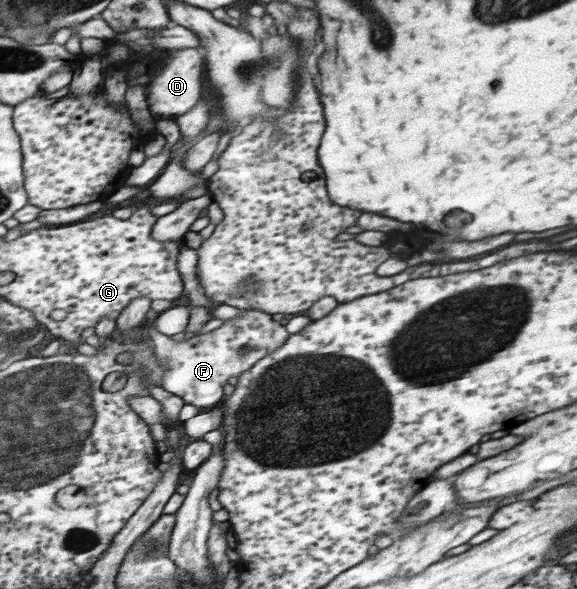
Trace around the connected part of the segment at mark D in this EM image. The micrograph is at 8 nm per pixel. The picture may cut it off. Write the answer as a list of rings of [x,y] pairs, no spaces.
[[[181,48],[173,50],[171,59],[163,68],[159,68],[159,73],[146,94],[149,111],[158,121],[167,119],[179,119],[187,112],[191,111],[199,102],[203,93],[203,63],[204,54],[199,48]]]

